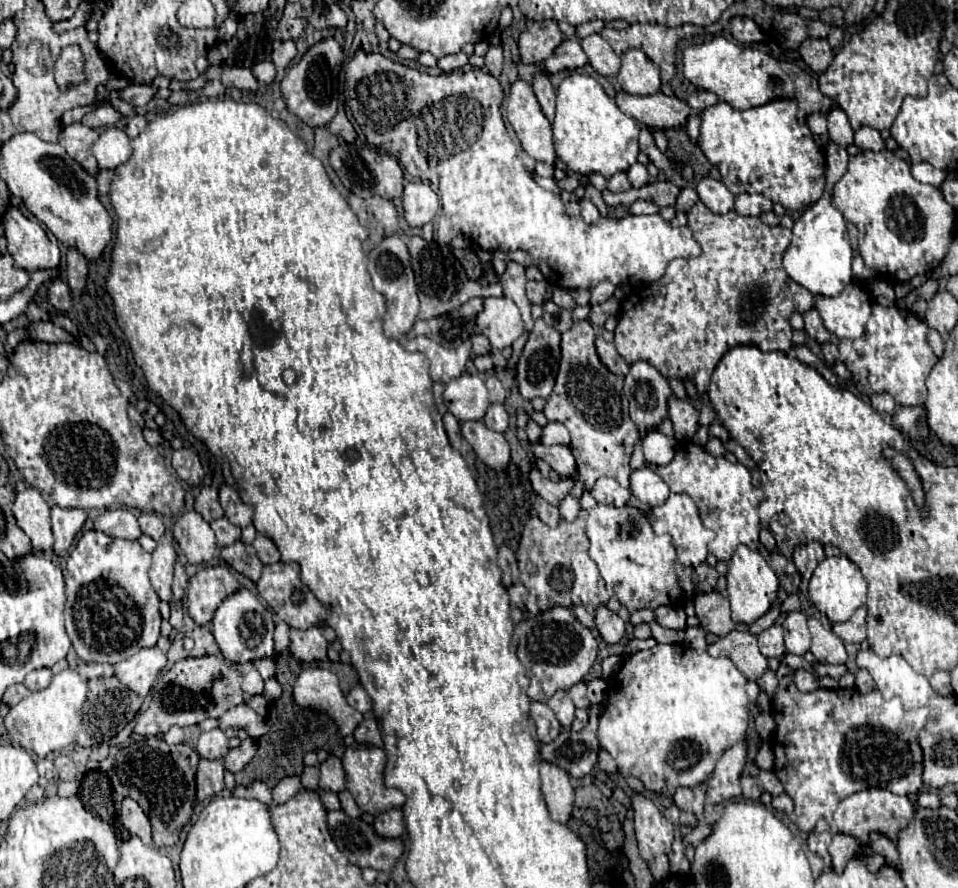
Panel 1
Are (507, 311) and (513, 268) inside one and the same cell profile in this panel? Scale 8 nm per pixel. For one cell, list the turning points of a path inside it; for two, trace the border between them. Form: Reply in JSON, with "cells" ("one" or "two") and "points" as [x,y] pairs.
{"cells":"two","points":[[503,296],[509,297],[520,308],[521,318],[523,319],[523,326],[525,332]]}

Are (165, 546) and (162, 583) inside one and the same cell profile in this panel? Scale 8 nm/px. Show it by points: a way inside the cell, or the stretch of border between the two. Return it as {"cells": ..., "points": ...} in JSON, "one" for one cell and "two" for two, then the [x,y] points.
{"cells":"one","points":[[168,564]]}

